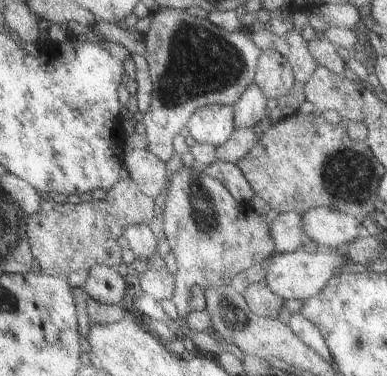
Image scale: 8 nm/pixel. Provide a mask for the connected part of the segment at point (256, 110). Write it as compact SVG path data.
M255 83L247 85L241 97L237 97L237 101L232 105L234 128L256 127L264 116L265 102L261 89L257 89Z

